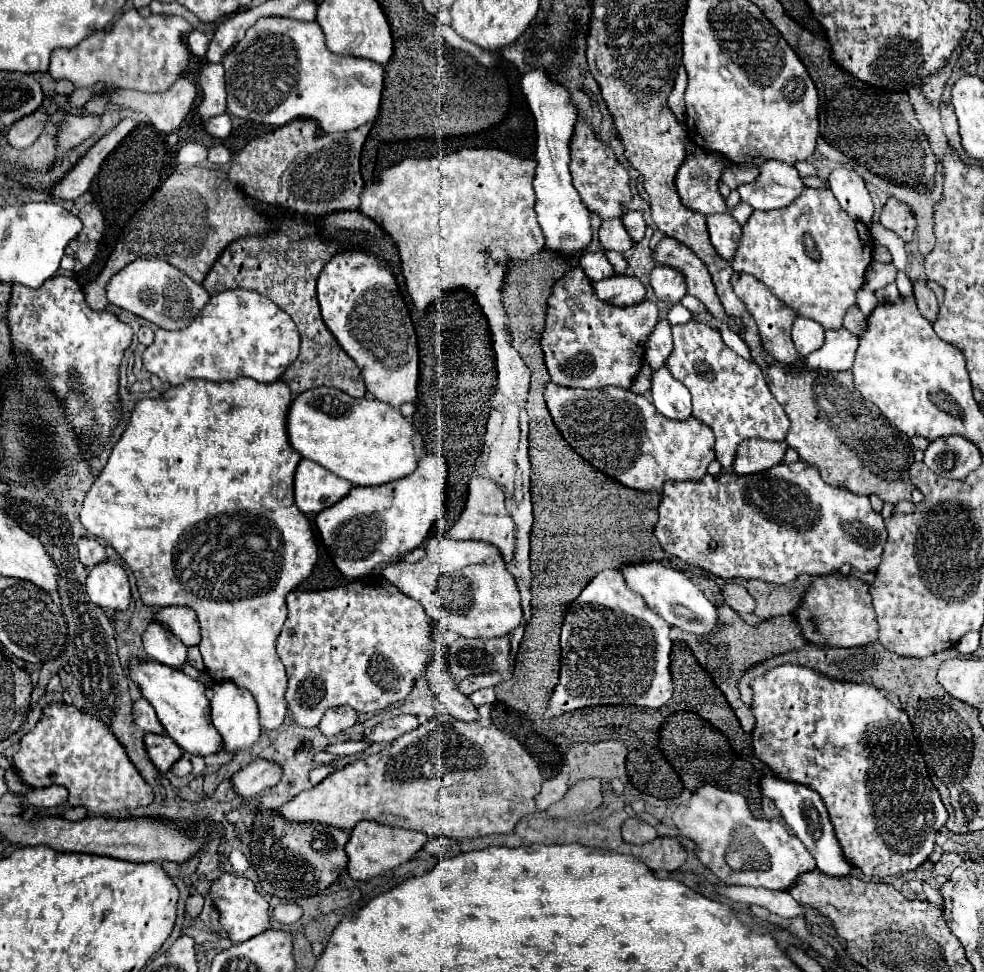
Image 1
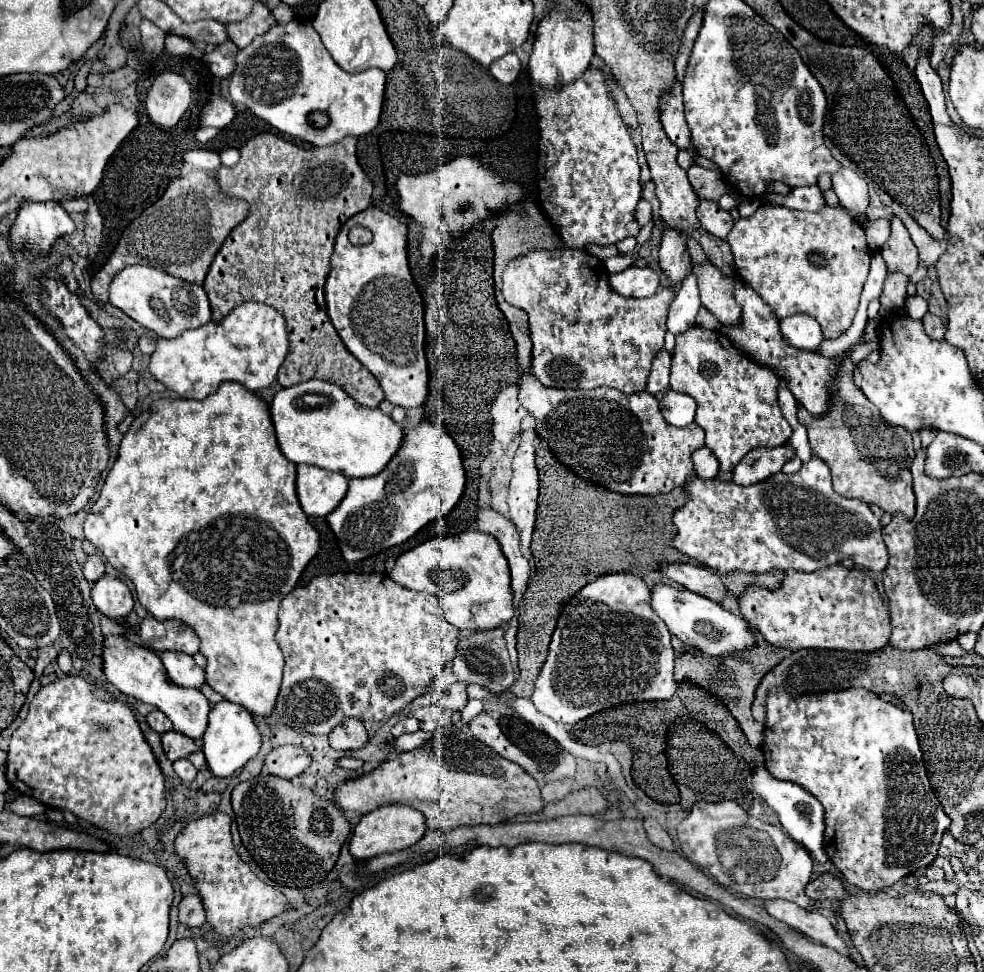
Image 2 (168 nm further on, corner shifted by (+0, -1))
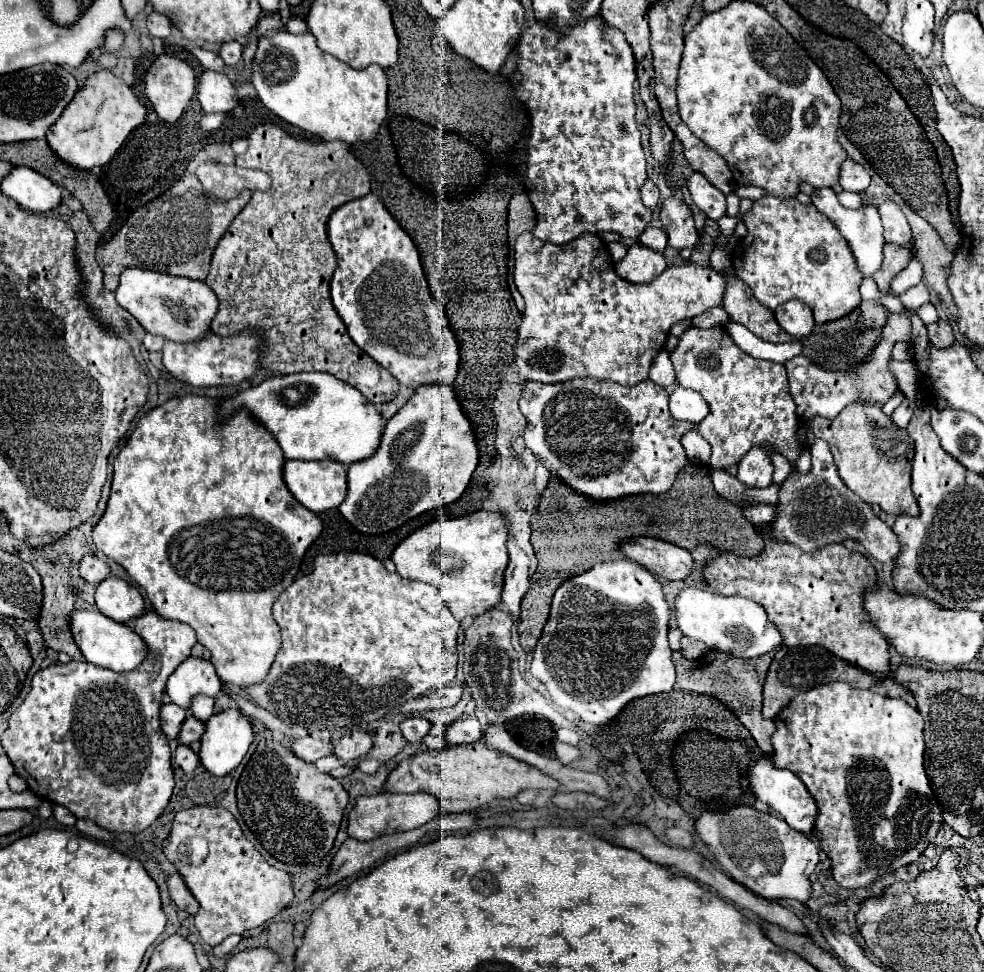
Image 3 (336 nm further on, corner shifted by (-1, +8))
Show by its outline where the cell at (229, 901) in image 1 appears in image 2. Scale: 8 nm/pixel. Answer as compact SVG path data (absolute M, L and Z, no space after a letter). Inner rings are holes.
M213 813L191 821L177 835L175 853L193 877L207 913L207 923L217 935L231 937L245 925L261 925L263 921L269 921L289 909L287 897L273 885L261 881L237 855L231 837L231 817L225 813Z

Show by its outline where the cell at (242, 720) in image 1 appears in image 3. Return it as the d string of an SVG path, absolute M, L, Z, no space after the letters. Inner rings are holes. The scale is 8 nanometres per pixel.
M226 708L222 712L216 712L208 718L206 730L202 736L202 750L200 750L200 762L202 766L212 772L214 776L226 776L230 774L246 756L250 744L254 740L254 728L252 722L236 708Z

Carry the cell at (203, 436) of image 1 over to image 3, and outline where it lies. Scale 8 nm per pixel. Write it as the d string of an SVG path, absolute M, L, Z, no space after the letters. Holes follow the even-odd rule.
M182 396L182 398L170 398L162 406L156 406L148 410L132 436L128 438L126 446L120 450L120 454L114 460L114 478L112 478L112 490L108 498L108 506L104 516L98 520L98 524L92 530L92 540L100 552L104 552L114 562L122 564L124 570L130 574L130 578L146 590L146 596L150 598L154 610L168 620L178 620L194 628L196 638L202 646L206 646L212 652L210 662L214 664L218 676L226 684L234 684L238 688L248 688L252 684L260 684L264 676L268 676L268 668L272 668L272 660L276 658L276 652L280 652L282 636L280 628L272 618L272 604L284 592L296 578L296 572L300 568L300 560L306 554L308 546L320 536L322 532L322 520L308 512L302 504L296 504L296 498L290 496L284 484L284 456L282 448L272 440L272 434L252 420L250 412L246 408L238 408L236 412L228 414L224 420L218 420L220 416L222 398L208 398L208 396Z

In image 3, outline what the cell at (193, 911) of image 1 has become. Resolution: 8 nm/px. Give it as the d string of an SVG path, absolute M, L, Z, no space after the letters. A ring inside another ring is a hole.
M172 874L170 878L168 878L168 892L170 892L170 898L172 898L172 902L180 908L180 910L184 910L184 912L188 912L188 914L196 914L198 912L198 902L196 902L196 898L192 896L192 892L188 890L188 886L184 884L184 880L182 880L182 876L180 874Z

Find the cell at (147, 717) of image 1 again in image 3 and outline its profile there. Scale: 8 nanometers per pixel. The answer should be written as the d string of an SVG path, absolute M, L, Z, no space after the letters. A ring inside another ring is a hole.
M164 704L160 708L160 726L162 726L162 732L170 738L170 740L176 740L176 734L180 732L180 726L186 718L186 710L176 706L176 704Z

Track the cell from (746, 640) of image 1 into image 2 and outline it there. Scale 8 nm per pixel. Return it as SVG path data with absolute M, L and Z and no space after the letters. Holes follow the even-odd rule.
M763 641L763 645L759 645L757 651L749 653L749 661L747 659L737 659L737 657L725 657L725 659L713 659L713 657L701 657L695 653L679 653L675 655L675 681L691 681L693 685L699 685L701 689L705 689L707 693L715 695L717 699L721 699L725 703L725 707L731 711L731 715L737 719L739 727L743 729L743 733L747 735L749 743L753 747L761 747L763 745L763 725L759 725L753 715L751 715L751 703L755 699L755 689L761 683L763 675L769 673L779 661L783 661L789 655L787 649L779 649L779 647L771 647L767 641Z

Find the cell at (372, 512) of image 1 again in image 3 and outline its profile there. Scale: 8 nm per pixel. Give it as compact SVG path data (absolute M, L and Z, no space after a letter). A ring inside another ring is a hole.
M420 386L388 420L380 448L368 460L350 464L348 496L340 514L362 534L384 534L442 504L456 502L478 464L470 420L456 402L452 386Z

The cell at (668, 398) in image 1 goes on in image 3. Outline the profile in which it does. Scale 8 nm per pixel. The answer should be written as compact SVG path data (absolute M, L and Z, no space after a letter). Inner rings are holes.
M674 386L670 394L670 412L672 418L676 420L688 420L698 424L708 414L708 404L698 392L686 390L682 386Z

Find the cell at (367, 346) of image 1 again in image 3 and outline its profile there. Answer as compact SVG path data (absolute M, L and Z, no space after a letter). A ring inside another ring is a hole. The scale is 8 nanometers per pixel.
M378 196L346 202L328 220L328 238L338 256L338 268L330 282L330 296L336 312L346 324L350 338L382 368L386 368L402 386L420 388L428 384L452 384L458 374L458 344L450 330L448 318L440 304L432 298L428 282L422 272L418 250L412 238L400 228ZM364 220L372 224L366 226Z

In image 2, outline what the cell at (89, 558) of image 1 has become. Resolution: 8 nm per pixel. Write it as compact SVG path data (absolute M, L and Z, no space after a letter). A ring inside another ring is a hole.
M89 555L85 559L85 565L83 565L83 575L89 583L95 583L99 577L105 575L105 565L103 565L103 559L99 555Z

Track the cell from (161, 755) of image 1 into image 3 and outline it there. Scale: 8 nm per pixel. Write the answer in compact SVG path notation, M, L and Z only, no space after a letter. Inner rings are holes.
M188 716L188 718L184 720L184 724L182 724L180 730L182 730L182 732L178 734L176 742L188 746L188 744L200 740L200 736L202 736L202 732L204 732L204 724L202 724L200 720L196 720L194 716Z

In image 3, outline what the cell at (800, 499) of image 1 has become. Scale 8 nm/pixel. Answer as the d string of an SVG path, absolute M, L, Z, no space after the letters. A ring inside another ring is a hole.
M816 440L810 446L812 454L812 468L810 472L794 472L788 476L778 492L776 516L762 528L756 528L760 534L770 534L774 542L790 542L796 544L802 552L816 552L830 544L842 544L844 540L858 540L864 544L866 552L878 562L892 562L898 552L900 544L896 534L872 512L870 504L860 500L846 484L840 480L830 448L824 440Z

